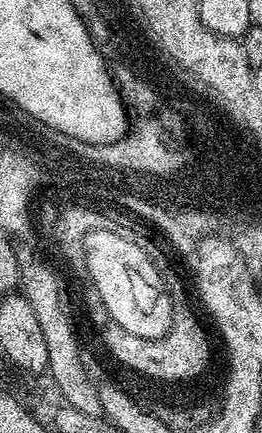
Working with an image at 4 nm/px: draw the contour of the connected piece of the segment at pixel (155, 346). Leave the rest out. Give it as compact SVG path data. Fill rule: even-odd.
M170 280L170 303L172 304L172 322L166 333L159 340L140 338L136 334L128 334L119 324L110 322L104 331L110 336L106 343L109 359L119 360L126 368L139 372L142 376L151 376L154 380L165 382L190 382L193 376L198 376L210 364L210 340L202 329L196 313L190 309L186 301L186 288L178 280Z

